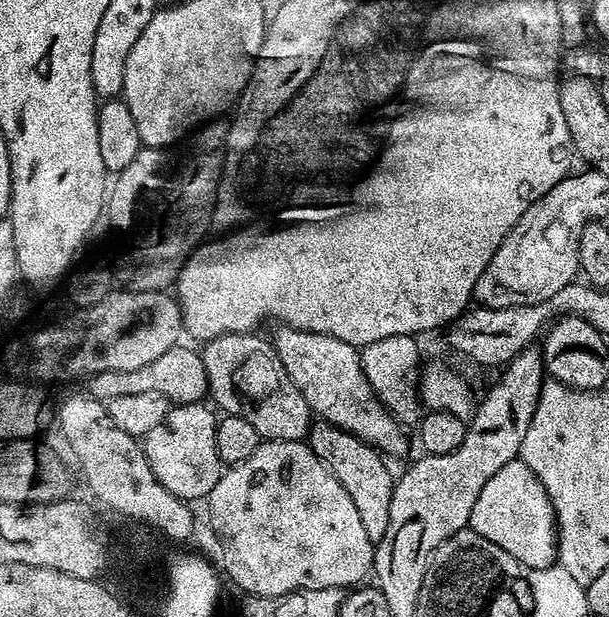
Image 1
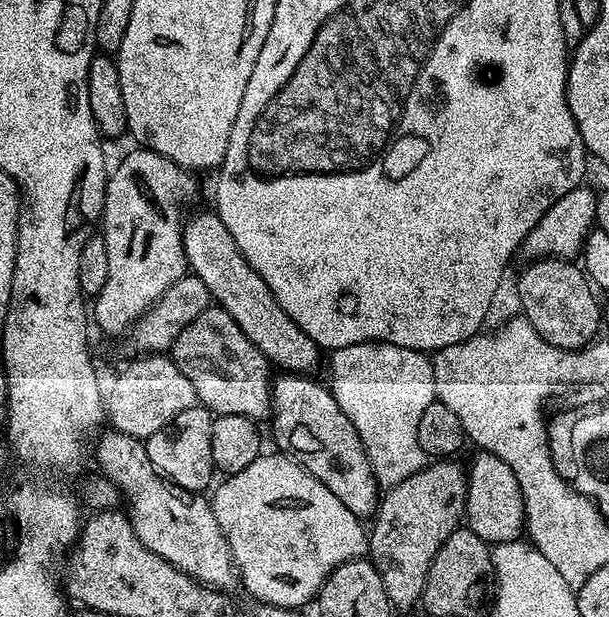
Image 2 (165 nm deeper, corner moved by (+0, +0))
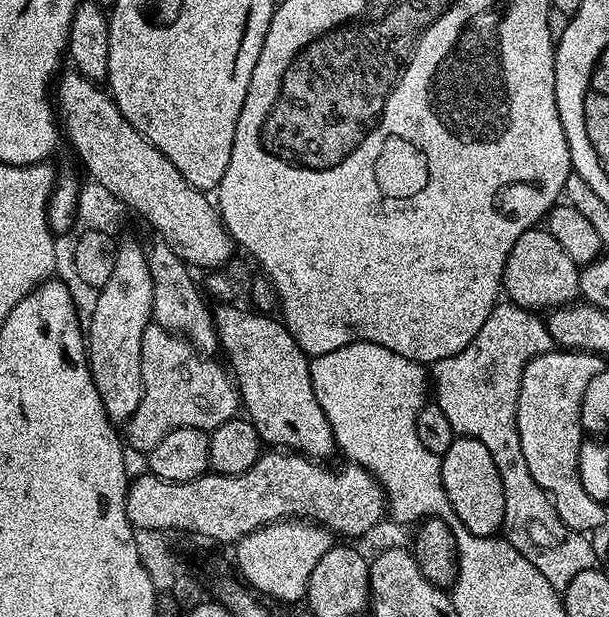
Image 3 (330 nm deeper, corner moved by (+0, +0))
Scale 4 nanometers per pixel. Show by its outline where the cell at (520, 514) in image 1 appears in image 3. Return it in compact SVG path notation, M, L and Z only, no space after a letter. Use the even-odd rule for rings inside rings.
M457 436L456 441L446 450L441 462L442 482L450 506L462 520L470 534L494 536L503 529L506 514L506 494L502 494L502 478L490 450L469 436Z

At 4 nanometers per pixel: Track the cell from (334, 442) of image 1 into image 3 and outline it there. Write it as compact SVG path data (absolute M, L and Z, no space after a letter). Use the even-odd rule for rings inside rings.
M232 302L221 303L224 305L220 309L218 307L215 309L216 336L220 339L222 352L228 355L227 363L240 393L243 411L248 411L245 412L247 419L251 420L254 430L258 430L260 439L265 445L276 450L300 453L313 460L327 461L329 459L327 456L332 451L335 453L338 447L334 431L330 428L330 422L327 421L311 384L310 357L301 350L298 342L294 342L294 338L279 319L249 310L247 307L235 308L228 303Z

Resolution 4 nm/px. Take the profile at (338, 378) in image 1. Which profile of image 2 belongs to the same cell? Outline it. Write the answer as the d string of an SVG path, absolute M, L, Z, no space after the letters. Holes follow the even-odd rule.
M215 211L196 212L193 216L191 213L185 219L184 253L191 275L206 282L213 301L238 322L242 334L262 350L267 360L288 374L315 373L322 356L321 348L308 337L302 326L298 326L298 322L294 322L294 318L290 318L290 314L286 314L286 310L282 310L282 306L278 306L278 298L274 298L270 286L266 286L250 262L246 262L242 250L238 250L238 242L234 242L230 230L226 230L226 222L222 222Z

